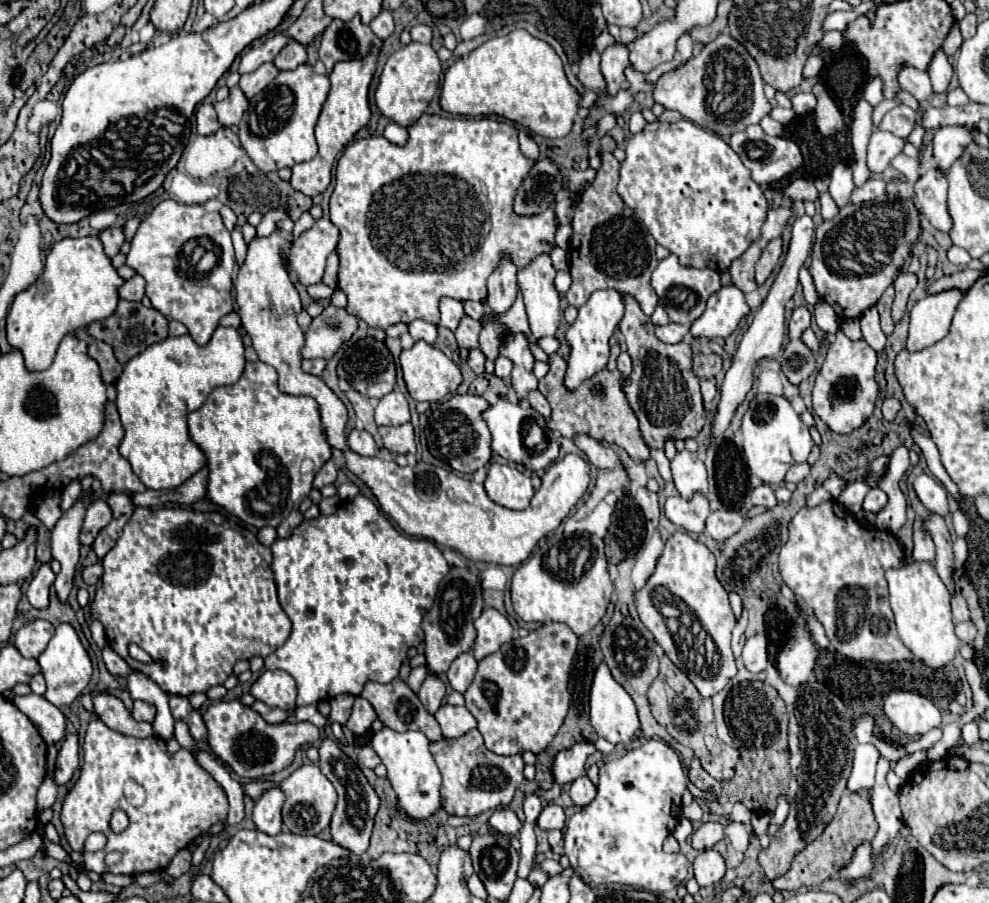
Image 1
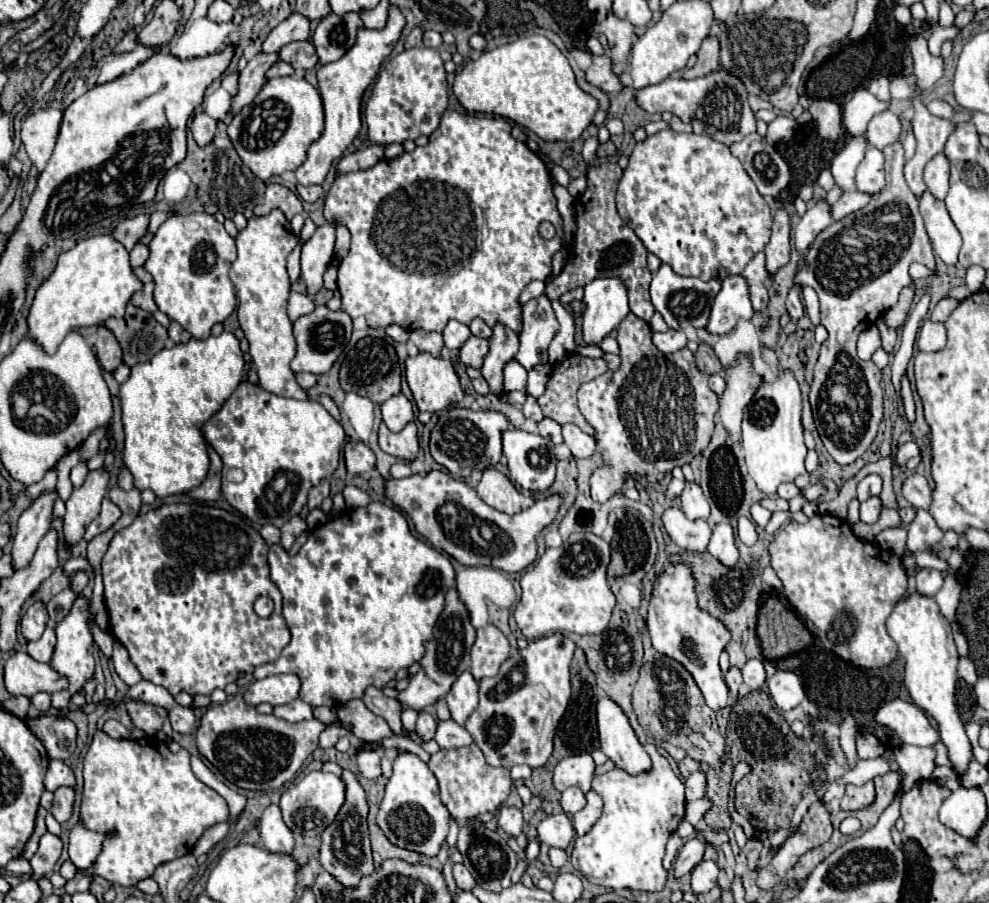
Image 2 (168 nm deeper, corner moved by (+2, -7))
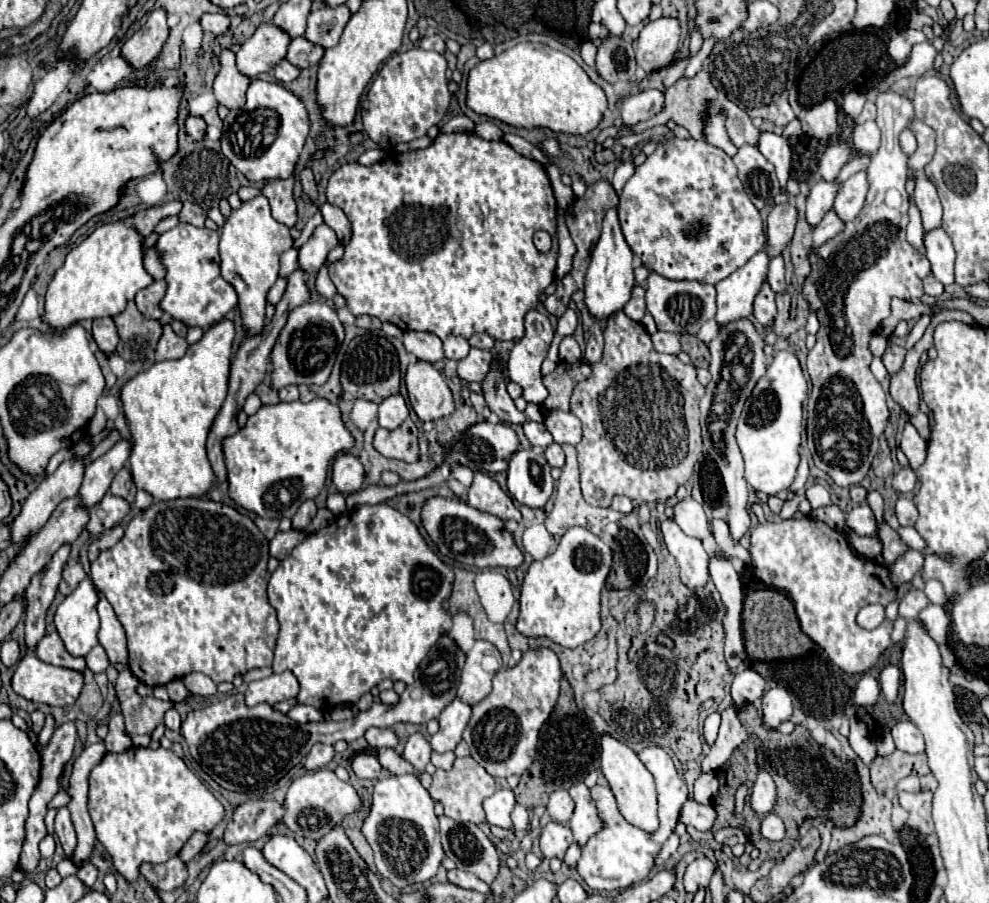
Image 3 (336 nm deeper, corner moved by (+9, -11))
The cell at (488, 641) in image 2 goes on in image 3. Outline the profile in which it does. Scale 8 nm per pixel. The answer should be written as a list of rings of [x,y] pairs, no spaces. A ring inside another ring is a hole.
[[[476,641],[466,655],[466,665],[462,669],[462,681],[458,687],[458,697],[466,705],[476,705],[484,701],[492,691],[492,679],[502,667],[502,657],[488,641]]]

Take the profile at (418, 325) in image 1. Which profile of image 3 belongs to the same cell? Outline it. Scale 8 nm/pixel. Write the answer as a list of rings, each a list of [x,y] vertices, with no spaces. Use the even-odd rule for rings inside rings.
[[[406,331],[404,333],[404,347],[414,353],[420,361],[436,363],[444,359],[444,349],[442,341],[438,335],[432,335],[428,331]]]

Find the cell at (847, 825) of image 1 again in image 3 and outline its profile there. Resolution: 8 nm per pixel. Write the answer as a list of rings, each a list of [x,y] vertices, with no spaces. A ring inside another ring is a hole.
[[[894,751],[888,757],[874,757],[870,763],[870,777],[872,785],[886,793],[898,785],[898,781],[906,775],[926,775],[930,773],[926,757],[908,757],[908,753]]]

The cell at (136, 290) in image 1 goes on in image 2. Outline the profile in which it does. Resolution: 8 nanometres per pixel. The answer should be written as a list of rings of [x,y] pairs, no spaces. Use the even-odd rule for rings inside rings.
[[[153,283],[145,285],[141,291],[137,291],[133,297],[131,297],[131,303],[139,309],[145,309],[149,313],[153,313],[157,309],[155,301],[153,301]]]

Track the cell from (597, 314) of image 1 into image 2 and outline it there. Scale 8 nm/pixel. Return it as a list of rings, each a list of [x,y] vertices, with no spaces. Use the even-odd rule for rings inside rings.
[[[595,279],[585,285],[583,297],[587,309],[583,313],[583,341],[597,345],[607,337],[629,313],[627,293],[619,279]]]

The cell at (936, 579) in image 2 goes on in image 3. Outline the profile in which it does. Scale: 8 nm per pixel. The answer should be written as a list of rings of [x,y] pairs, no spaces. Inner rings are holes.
[[[908,591],[898,605],[898,615],[904,617],[906,621],[914,621],[916,615],[928,605],[928,599],[922,591]]]

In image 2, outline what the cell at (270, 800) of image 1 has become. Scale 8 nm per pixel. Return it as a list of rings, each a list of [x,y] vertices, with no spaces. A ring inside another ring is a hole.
[[[269,805],[257,825],[259,833],[261,833],[261,843],[265,845],[265,849],[273,851],[273,853],[291,853],[293,851],[293,833],[291,829],[283,823],[283,815],[279,805]]]

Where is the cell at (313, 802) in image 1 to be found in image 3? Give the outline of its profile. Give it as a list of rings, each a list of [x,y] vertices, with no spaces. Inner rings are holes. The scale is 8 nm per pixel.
[[[318,769],[318,771],[308,771],[306,775],[298,777],[290,785],[284,805],[286,805],[284,825],[288,825],[294,833],[298,833],[302,837],[310,837],[310,839],[318,841],[330,829],[334,829],[346,815],[356,813],[362,807],[362,801],[360,801],[360,795],[356,793],[356,789],[350,783],[340,781],[334,771]]]

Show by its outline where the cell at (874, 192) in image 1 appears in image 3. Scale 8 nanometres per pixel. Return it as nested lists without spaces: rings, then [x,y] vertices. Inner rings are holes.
[[[830,211],[812,231],[812,243],[810,243],[812,253],[816,253],[818,247],[822,247],[832,237],[836,237],[842,229],[844,229],[844,223],[840,223],[840,219],[836,219],[836,213]]]

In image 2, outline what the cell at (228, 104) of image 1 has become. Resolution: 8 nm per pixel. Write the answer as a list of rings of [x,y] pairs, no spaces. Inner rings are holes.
[[[257,53],[247,67],[241,71],[239,75],[239,87],[237,87],[237,95],[231,97],[231,115],[237,115],[245,105],[249,105],[257,93],[261,91],[261,87],[265,85],[265,71],[279,59],[277,53]]]

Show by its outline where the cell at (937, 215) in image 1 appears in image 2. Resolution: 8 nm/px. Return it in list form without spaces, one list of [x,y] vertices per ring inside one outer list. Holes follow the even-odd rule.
[[[925,191],[919,197],[919,211],[925,219],[925,227],[927,227],[935,253],[947,265],[955,265],[959,247],[961,247],[961,235],[959,235],[957,227],[953,225],[951,217],[945,209],[945,203],[935,199],[935,195],[931,195],[931,191]]]

